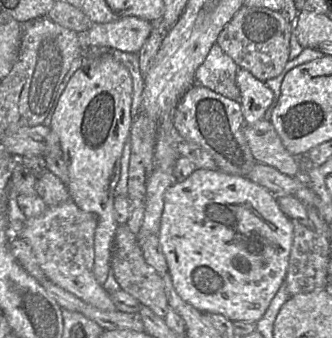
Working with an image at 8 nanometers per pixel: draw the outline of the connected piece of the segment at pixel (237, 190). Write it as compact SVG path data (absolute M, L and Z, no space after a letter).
M196 169L164 194L158 236L171 280L180 298L202 313L221 314L230 321L258 322L285 281L293 235L294 223L280 209L277 197L246 177Z

